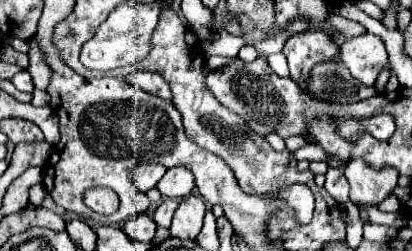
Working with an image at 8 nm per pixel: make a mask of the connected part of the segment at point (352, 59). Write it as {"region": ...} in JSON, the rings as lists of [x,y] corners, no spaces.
{"region":[[[373,33],[347,39],[341,47],[341,61],[357,81],[369,87],[377,81],[379,73],[389,67],[385,43]]]}

